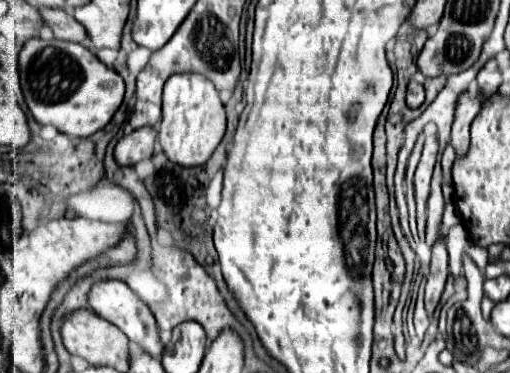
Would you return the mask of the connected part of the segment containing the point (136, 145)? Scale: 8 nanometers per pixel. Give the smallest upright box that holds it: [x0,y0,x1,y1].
[115,126,157,166]

